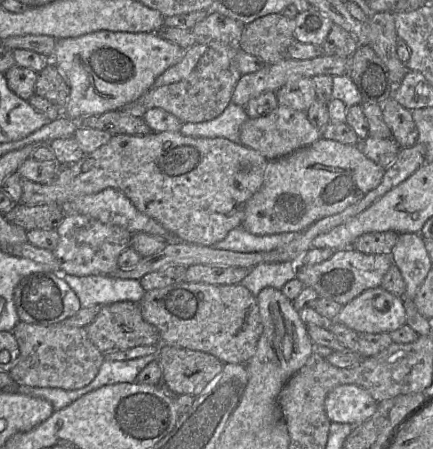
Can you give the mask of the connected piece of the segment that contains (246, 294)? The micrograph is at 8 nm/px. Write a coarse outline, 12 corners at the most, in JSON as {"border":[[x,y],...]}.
{"border":[[242,284],[145,293],[162,345],[247,364],[263,332]]}

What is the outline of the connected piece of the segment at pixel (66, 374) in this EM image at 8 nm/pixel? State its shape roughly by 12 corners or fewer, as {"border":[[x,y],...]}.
{"border":[[20,321],[16,386],[81,389],[105,355],[85,328]]}

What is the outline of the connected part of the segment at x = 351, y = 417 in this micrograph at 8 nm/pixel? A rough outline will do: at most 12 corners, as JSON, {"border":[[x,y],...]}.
{"border":[[355,384],[325,399],[330,422],[358,425],[378,402]]}

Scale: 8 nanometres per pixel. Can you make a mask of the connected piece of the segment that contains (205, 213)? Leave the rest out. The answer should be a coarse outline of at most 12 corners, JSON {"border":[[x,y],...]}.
{"border":[[113,135],[20,203],[112,188],[173,240],[242,225],[268,162],[226,138]]}

